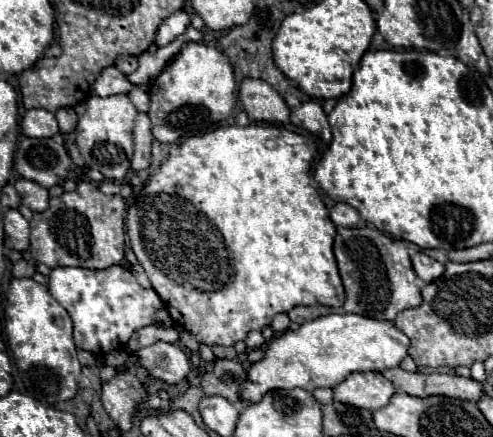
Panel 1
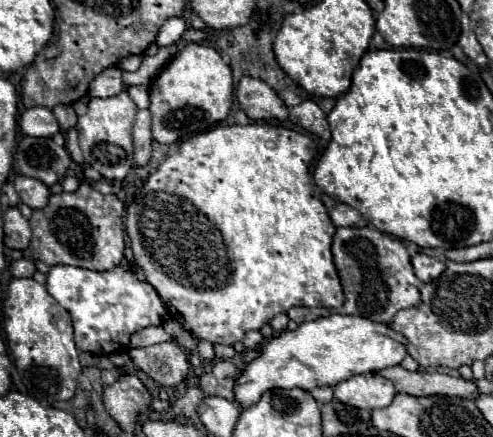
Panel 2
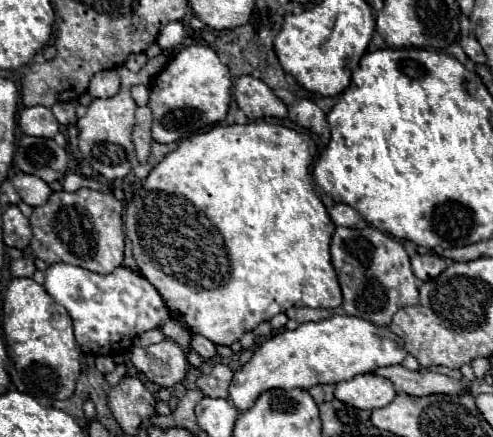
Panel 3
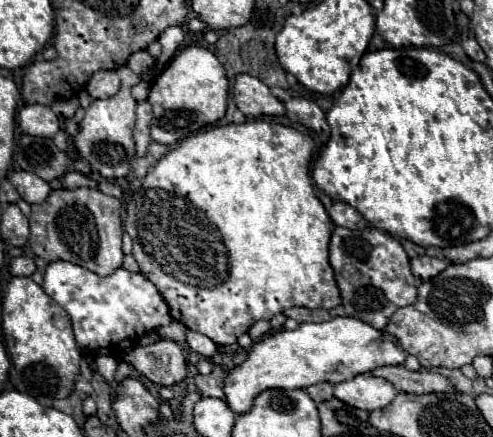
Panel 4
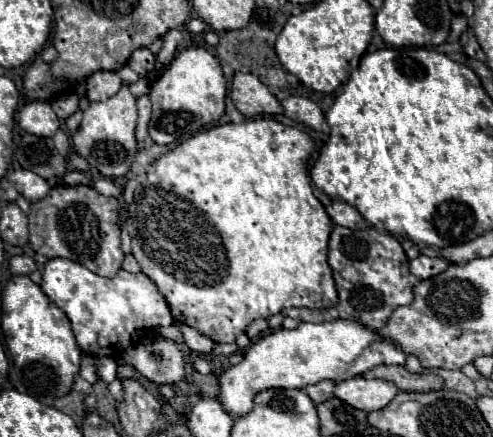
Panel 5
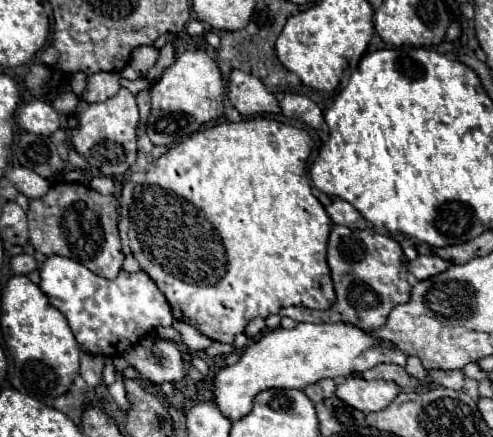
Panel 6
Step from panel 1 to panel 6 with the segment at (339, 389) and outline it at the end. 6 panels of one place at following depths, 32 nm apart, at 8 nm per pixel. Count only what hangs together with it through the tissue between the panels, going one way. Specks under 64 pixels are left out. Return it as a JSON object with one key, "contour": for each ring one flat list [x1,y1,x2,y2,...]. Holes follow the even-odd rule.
{"contour":[[356,376,342,380,336,388,336,396,360,412,378,412,400,392,400,386,392,380,364,380]]}

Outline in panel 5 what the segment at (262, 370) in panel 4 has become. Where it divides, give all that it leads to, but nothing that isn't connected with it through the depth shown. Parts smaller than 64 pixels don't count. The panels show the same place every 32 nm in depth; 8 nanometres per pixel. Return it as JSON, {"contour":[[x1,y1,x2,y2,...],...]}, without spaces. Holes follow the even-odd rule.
{"contour":[[334,320,322,324,302,322,294,330,278,328,250,344,242,362,218,374,220,404,232,416,240,418,252,410,252,400,268,388,306,388,320,380,348,380,372,370,378,364,404,366,406,354,394,342,378,336,354,320]]}

